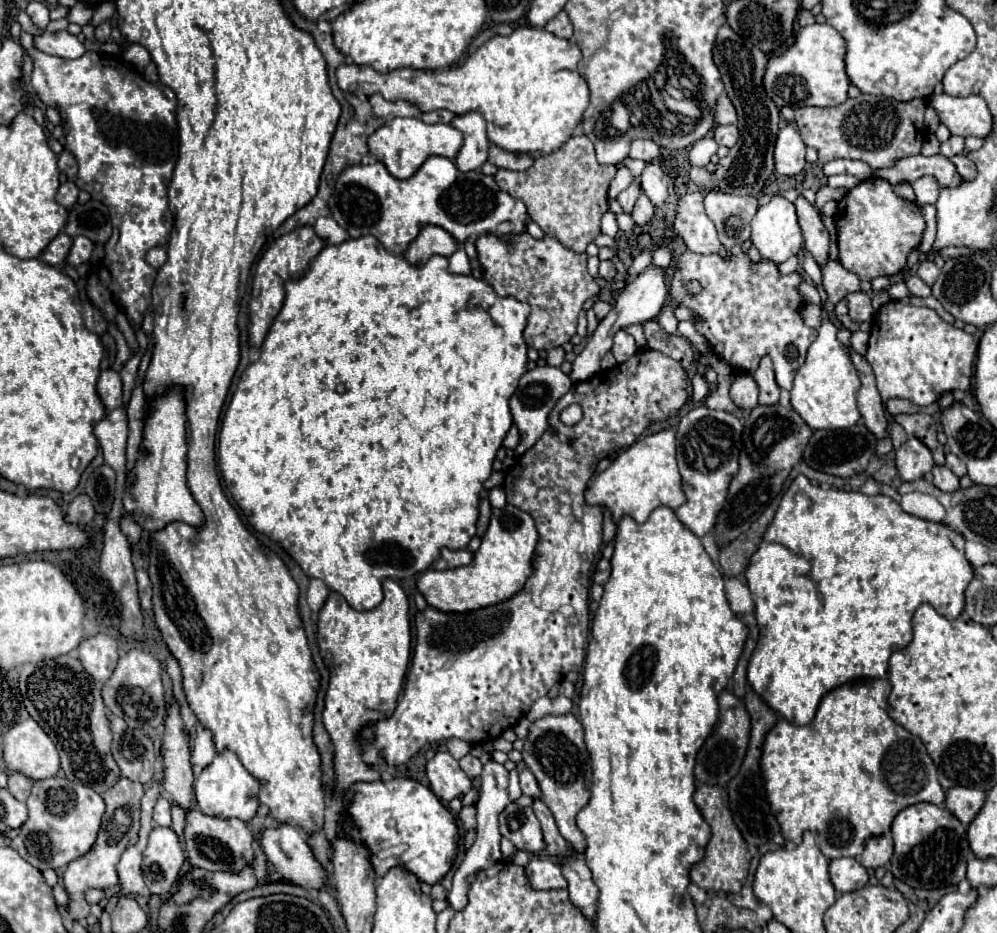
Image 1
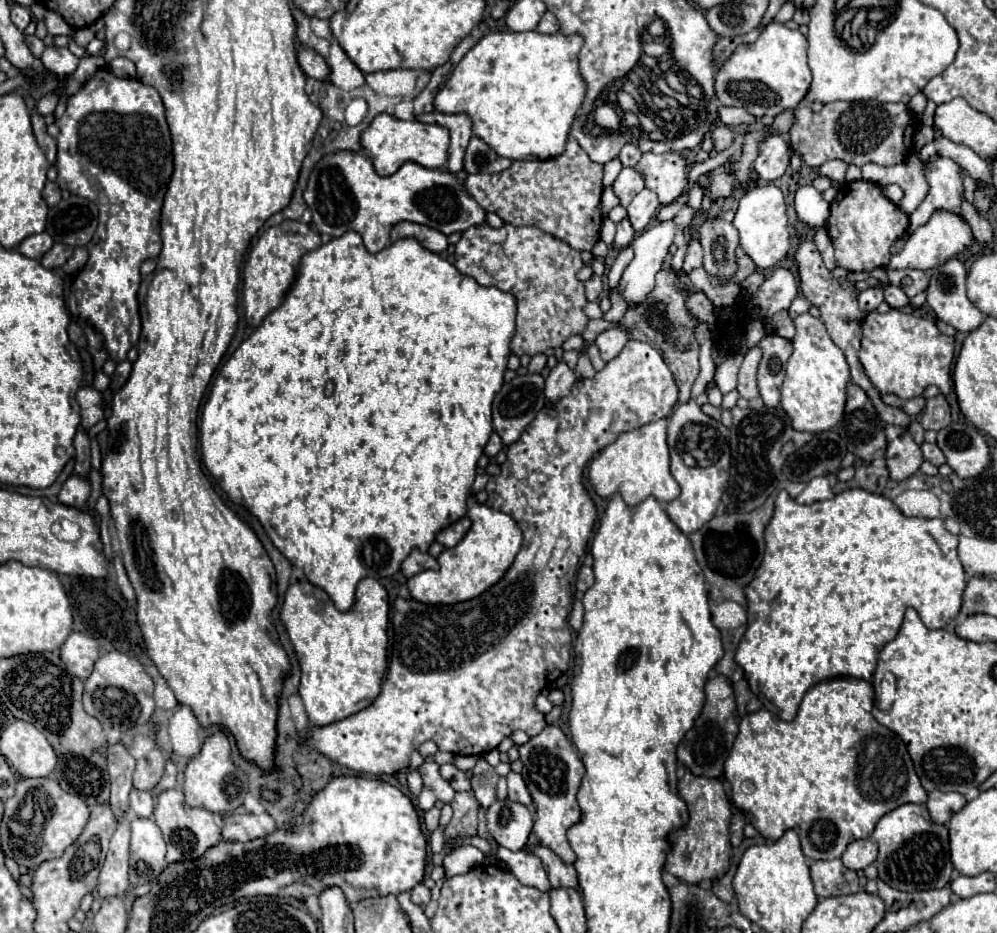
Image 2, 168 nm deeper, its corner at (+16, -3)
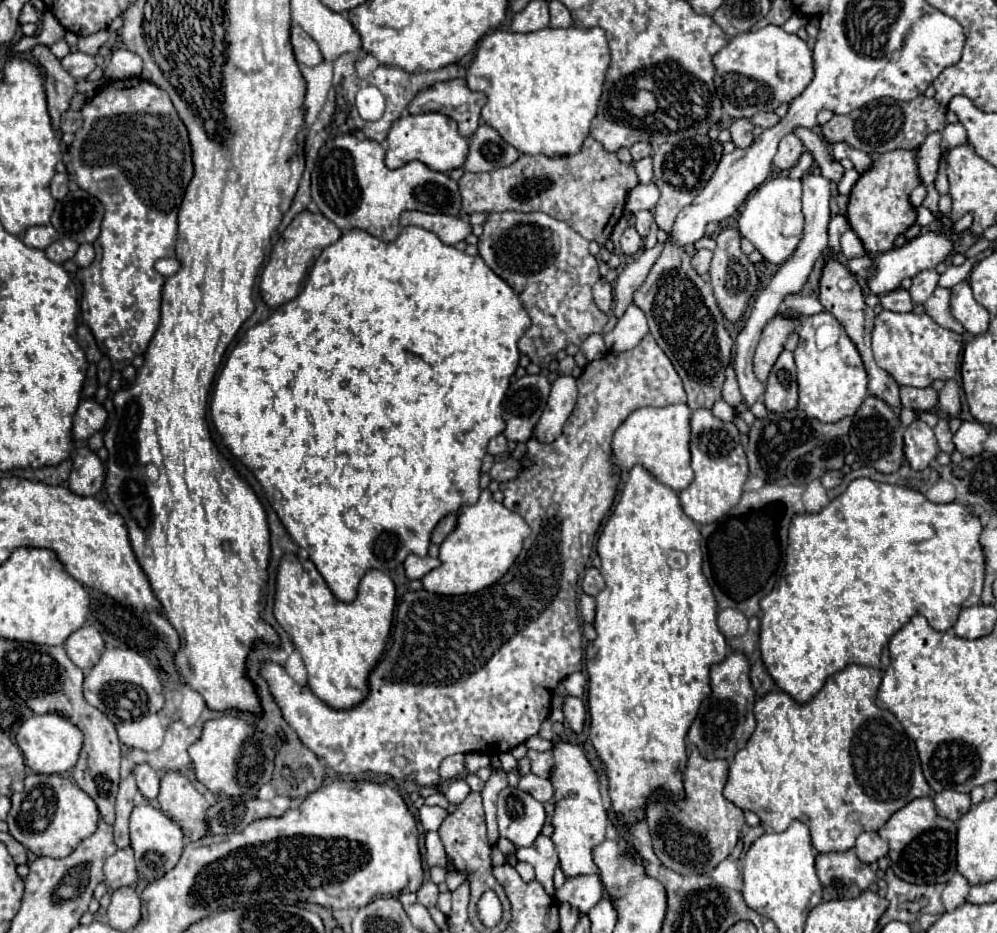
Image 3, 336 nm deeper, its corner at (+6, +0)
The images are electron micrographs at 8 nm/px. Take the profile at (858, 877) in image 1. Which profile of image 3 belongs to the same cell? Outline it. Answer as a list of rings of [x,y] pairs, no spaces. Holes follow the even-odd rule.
[[[854,850],[816,854],[816,874],[822,882],[824,900],[858,898],[866,890],[878,890],[876,874],[858,860]]]

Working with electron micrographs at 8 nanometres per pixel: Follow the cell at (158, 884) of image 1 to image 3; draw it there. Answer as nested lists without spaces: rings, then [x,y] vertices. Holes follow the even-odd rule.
[[[138,804],[130,814],[130,846],[134,850],[138,872],[148,880],[156,880],[164,876],[168,870],[172,870],[180,860],[184,850],[184,832],[176,822],[166,818],[166,814],[162,814],[162,810],[158,810],[156,806]]]

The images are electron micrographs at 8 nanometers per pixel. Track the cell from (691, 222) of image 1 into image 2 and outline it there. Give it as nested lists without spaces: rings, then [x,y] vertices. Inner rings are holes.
[[[692,239],[688,243],[688,249],[686,249],[686,257],[684,257],[684,265],[682,265],[682,271],[684,273],[690,273],[692,269],[700,267],[702,265],[702,245],[698,239]]]

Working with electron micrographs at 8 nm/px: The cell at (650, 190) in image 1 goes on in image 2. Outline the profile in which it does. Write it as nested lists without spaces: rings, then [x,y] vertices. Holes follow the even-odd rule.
[[[642,189],[634,201],[628,205],[628,219],[634,227],[634,231],[644,231],[652,219],[652,215],[658,211],[660,201],[656,197],[656,193],[652,193],[652,189]]]

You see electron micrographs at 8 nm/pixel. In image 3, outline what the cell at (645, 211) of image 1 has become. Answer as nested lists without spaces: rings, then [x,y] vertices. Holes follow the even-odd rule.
[[[630,226],[630,228],[622,234],[622,238],[620,238],[620,246],[622,246],[622,252],[624,252],[626,256],[634,256],[634,254],[640,250],[640,246],[642,246],[642,238],[640,238],[640,234]]]

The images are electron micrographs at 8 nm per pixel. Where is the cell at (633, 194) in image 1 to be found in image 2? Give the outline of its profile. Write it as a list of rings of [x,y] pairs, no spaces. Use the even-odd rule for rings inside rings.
[[[622,169],[620,175],[616,177],[614,185],[614,195],[620,199],[620,205],[622,207],[628,207],[632,197],[644,189],[644,179],[640,173],[636,173],[634,169]]]

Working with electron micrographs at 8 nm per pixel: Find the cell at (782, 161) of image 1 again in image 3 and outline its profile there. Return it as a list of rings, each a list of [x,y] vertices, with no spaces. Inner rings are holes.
[[[786,134],[780,140],[778,154],[774,156],[774,166],[780,168],[780,170],[790,170],[798,162],[798,158],[800,158],[802,152],[804,152],[802,142],[794,134]]]

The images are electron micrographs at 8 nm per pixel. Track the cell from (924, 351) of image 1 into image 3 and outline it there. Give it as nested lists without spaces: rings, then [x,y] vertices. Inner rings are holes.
[[[882,310],[876,316],[872,332],[872,350],[876,364],[886,370],[900,386],[926,388],[934,380],[948,380],[956,376],[958,354],[962,348],[962,336],[938,326],[928,314],[896,314]]]

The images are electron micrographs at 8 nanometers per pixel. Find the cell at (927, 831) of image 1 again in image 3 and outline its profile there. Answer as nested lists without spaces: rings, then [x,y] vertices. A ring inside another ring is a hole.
[[[916,798],[898,810],[880,830],[890,844],[892,870],[898,878],[912,884],[948,882],[956,874],[956,826],[952,820],[938,816],[932,798]]]

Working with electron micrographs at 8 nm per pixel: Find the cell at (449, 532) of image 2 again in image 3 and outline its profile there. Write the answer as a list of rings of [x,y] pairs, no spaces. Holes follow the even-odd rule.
[[[448,514],[438,522],[438,526],[432,532],[432,544],[440,544],[452,530],[456,528],[456,514]]]

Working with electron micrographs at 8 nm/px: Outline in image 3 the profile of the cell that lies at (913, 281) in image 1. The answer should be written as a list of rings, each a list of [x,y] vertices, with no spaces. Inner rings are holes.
[[[898,288],[898,290],[884,294],[880,298],[880,304],[884,310],[890,310],[890,312],[910,312],[914,306],[908,290],[904,290],[904,288]]]

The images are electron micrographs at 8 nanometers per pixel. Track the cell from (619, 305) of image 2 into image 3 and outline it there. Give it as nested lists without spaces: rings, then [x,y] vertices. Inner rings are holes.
[[[656,244],[650,250],[644,250],[630,266],[626,266],[614,286],[614,296],[616,296],[616,306],[614,306],[614,316],[620,318],[624,314],[624,310],[632,304],[632,294],[636,292],[636,288],[646,280],[650,268],[654,266],[656,258],[662,252],[662,244]]]

